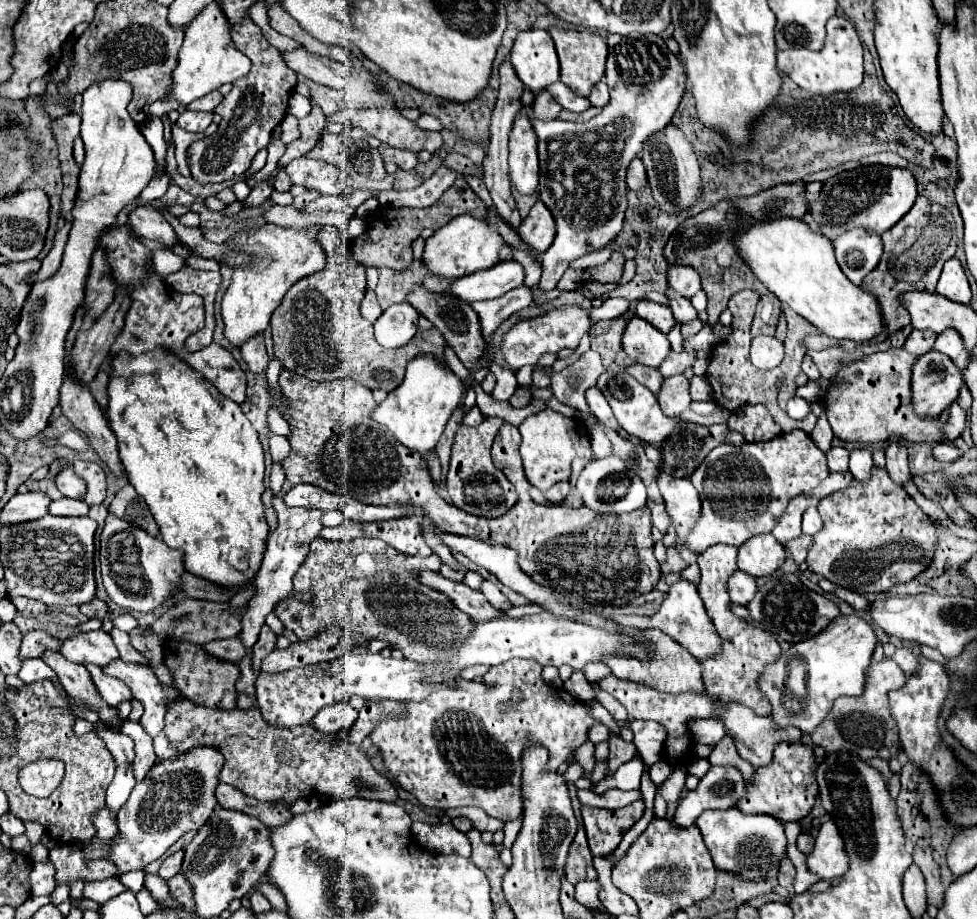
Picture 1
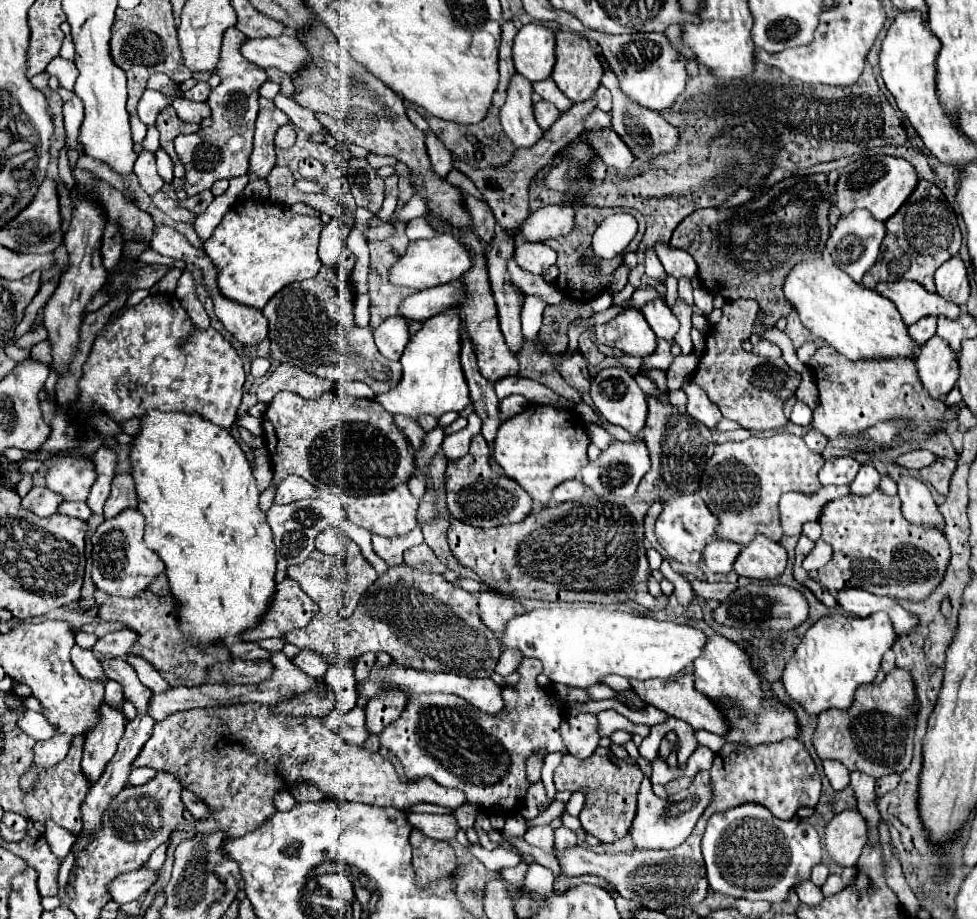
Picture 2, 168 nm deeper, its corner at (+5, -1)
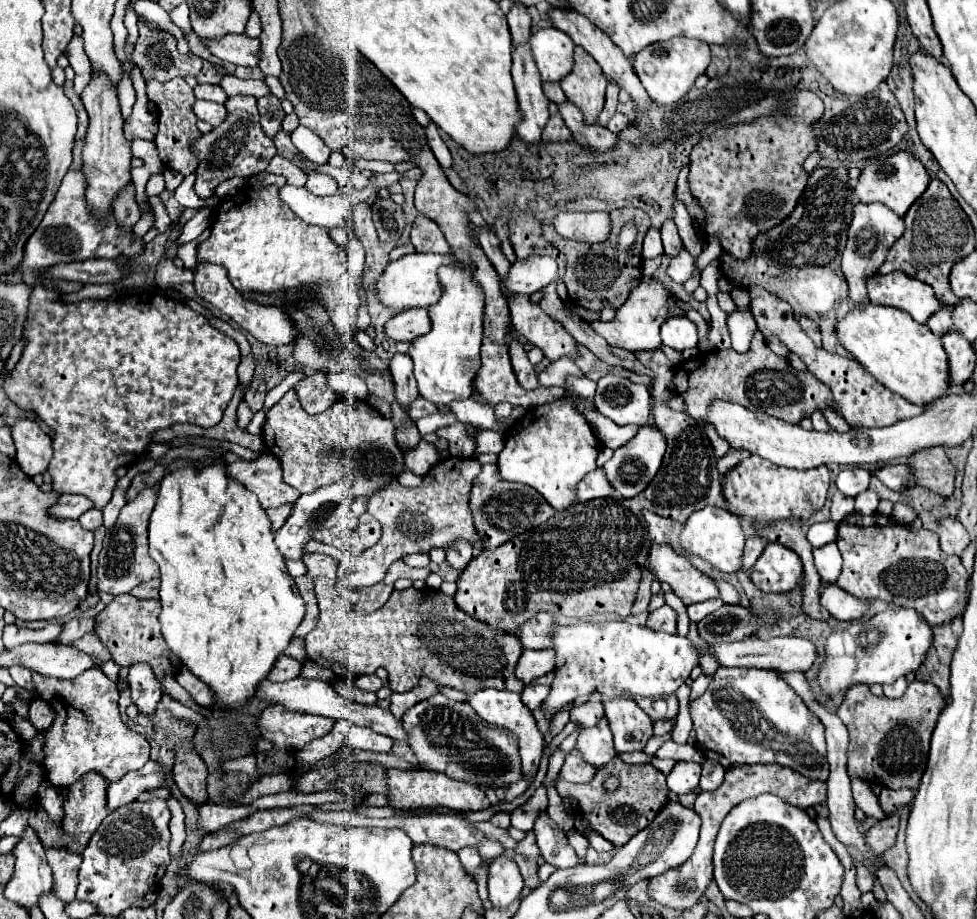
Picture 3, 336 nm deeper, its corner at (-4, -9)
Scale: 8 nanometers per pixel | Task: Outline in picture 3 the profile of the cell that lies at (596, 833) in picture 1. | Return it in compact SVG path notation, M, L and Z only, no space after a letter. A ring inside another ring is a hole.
M613 758L611 762L607 762L607 766L601 766L589 784L573 784L567 780L559 780L557 792L561 798L575 798L579 804L579 814L587 818L589 826L595 832L599 832L605 840L613 842L617 848L625 846L639 830L649 826L669 800L667 798L669 790L663 772L659 772L653 764L629 766L619 758ZM611 774L615 774L621 780L615 792L607 792L603 788L603 780Z

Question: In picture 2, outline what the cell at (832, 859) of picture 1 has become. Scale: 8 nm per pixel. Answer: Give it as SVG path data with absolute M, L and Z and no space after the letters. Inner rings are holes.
M858 810L836 814L824 828L824 848L840 866L854 866L866 844L866 822Z

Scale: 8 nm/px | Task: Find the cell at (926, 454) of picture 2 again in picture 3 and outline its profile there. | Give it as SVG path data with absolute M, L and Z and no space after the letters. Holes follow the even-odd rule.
M903 464L883 466L883 468L875 470L873 474L875 474L887 488L891 488L891 490L907 490L907 486L913 484L911 470L905 468Z

